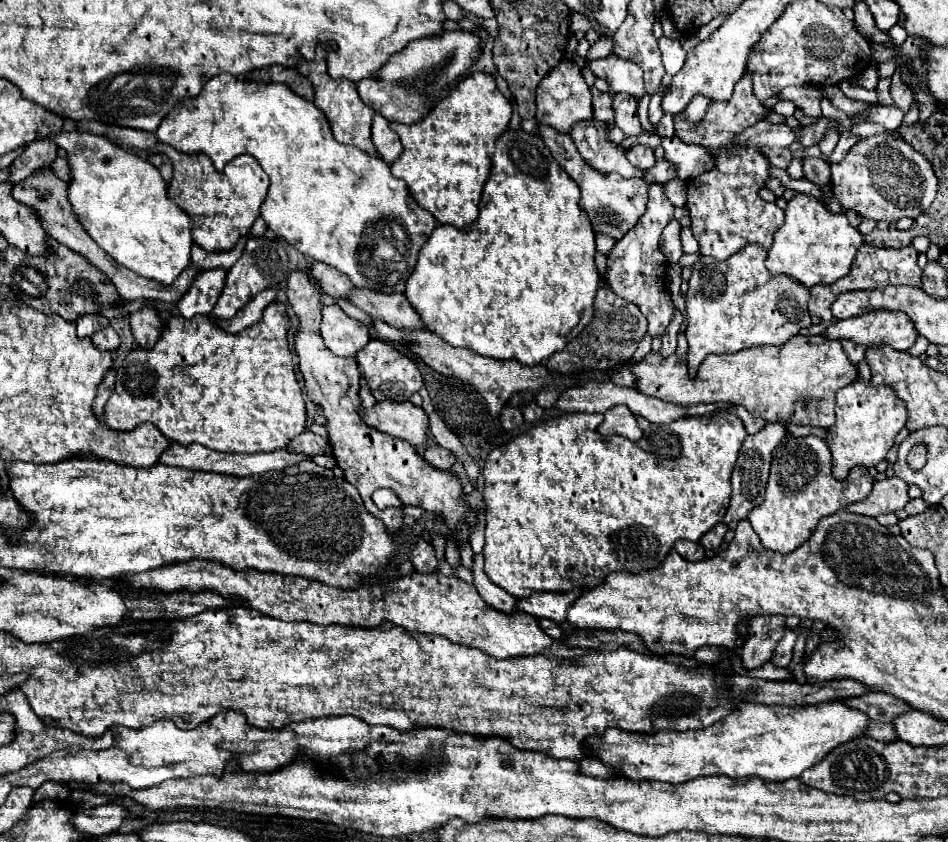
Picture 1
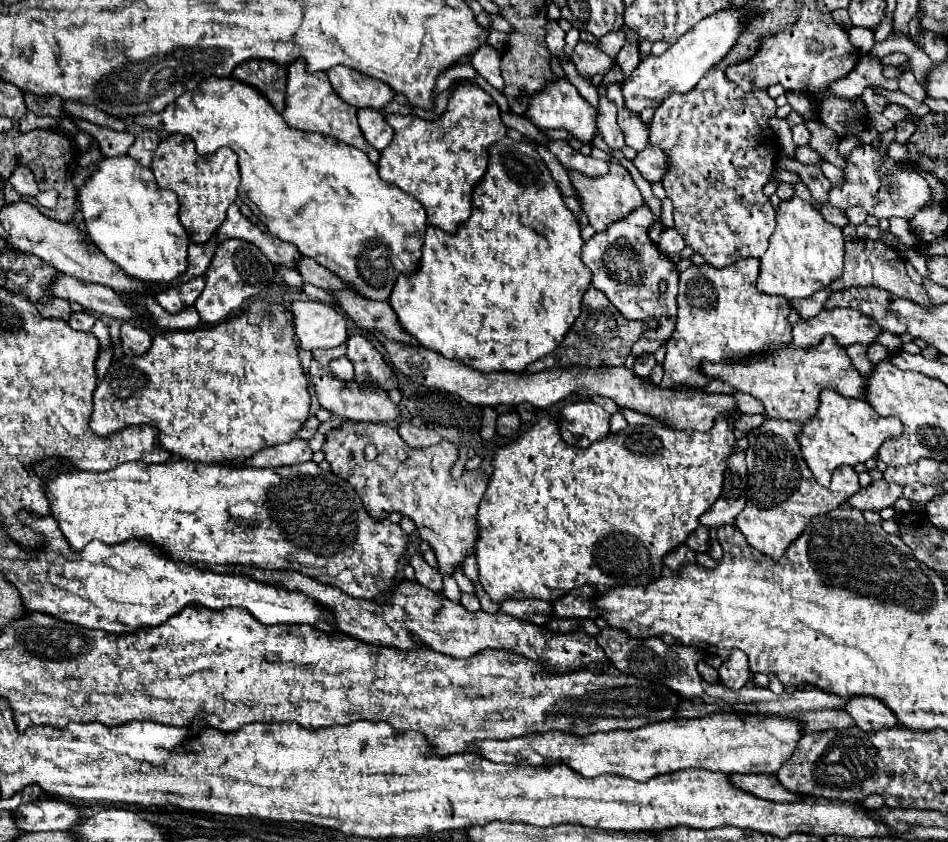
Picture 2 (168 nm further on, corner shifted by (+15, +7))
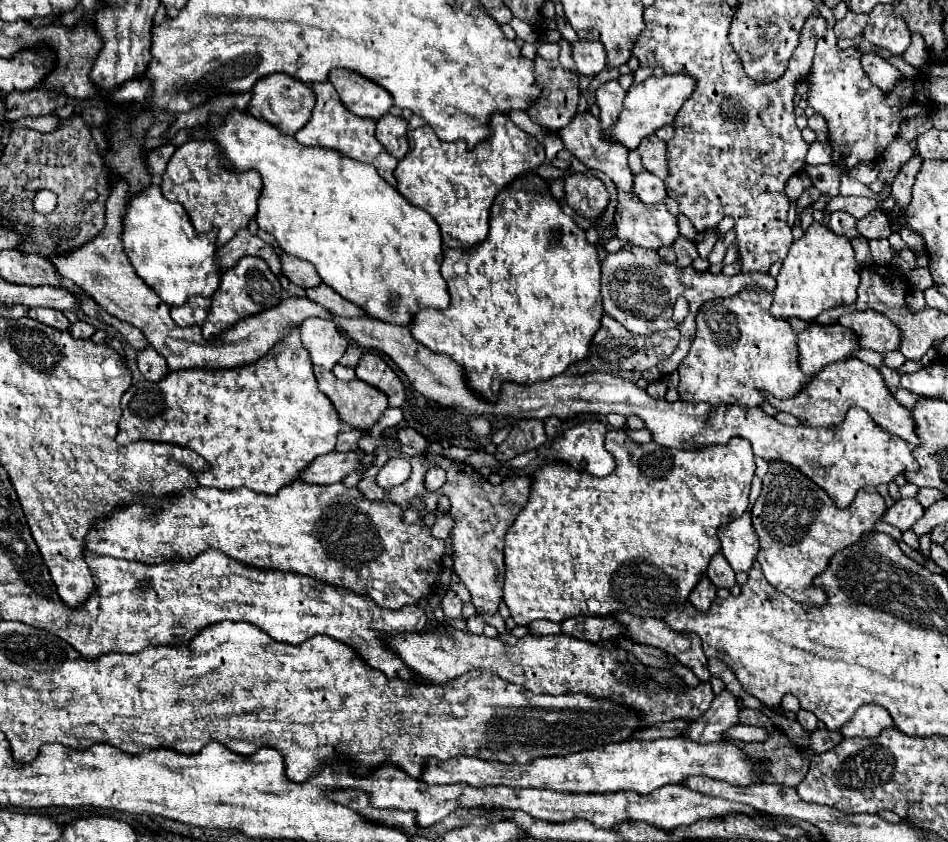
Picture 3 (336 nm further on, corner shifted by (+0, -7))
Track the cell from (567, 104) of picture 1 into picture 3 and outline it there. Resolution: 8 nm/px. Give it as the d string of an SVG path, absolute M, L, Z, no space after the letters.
M578 113L574 115L572 123L568 123L568 127L560 129L560 139L564 141L564 147L580 161L584 163L588 169L596 169L602 171L604 175L608 175L614 185L626 193L632 191L632 183L634 183L634 173L628 167L628 149L620 147L620 143L604 143L604 139L600 139L600 121L596 117L592 117L590 113Z

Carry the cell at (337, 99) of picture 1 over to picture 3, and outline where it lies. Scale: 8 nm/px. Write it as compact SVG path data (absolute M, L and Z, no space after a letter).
M324 81L324 83L314 83L312 91L316 95L316 107L312 111L310 121L294 135L296 141L304 143L304 145L318 145L318 147L326 147L326 149L336 149L342 155L362 161L362 163L370 163L372 167L376 167L378 175L390 183L392 187L396 187L396 179L394 179L394 169L396 169L396 159L384 149L384 145L376 139L374 129L376 129L376 121L374 119L364 119L358 117L354 113L350 113L338 99L336 89L332 87L332 83Z

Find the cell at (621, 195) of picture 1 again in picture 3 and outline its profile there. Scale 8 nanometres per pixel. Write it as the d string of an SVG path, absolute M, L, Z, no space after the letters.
M618 191L614 223L618 227L618 239L626 239L644 249L672 247L680 237L678 219L668 213L664 203L646 205L638 199L632 199L632 193L624 191Z

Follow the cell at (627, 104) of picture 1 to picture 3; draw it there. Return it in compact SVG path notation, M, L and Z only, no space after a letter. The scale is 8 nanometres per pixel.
M650 135L644 139L638 147L638 153L642 157L642 165L646 171L654 173L660 179L668 177L668 159L666 159L666 143L660 141L656 135Z

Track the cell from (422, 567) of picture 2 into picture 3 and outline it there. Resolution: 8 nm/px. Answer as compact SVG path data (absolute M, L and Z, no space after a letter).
M452 591L446 593L442 607L444 607L444 617L446 617L446 619L462 619L462 621L468 619L468 617L462 613L462 601L460 601Z

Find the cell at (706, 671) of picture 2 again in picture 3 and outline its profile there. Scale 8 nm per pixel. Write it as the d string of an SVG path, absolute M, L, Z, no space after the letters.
M614 615L616 621L626 625L628 633L634 643L660 647L664 653L674 655L680 663L690 667L700 681L708 681L710 673L706 669L706 655L702 651L702 643L698 635L692 633L678 633L670 629L662 619L652 617L634 617L634 615Z

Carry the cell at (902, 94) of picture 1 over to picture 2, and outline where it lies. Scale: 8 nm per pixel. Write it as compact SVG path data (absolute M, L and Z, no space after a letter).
M889 103L889 105L883 109L883 115L885 115L889 121L893 121L893 123L901 121L901 117L913 117L915 121L919 119L918 116L912 114L906 107L897 105L897 103Z

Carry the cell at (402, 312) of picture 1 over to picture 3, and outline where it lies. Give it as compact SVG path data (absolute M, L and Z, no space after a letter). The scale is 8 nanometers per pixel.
M282 253L280 263L282 263L284 277L288 277L292 283L300 285L302 289L308 289L308 287L314 287L316 283L320 283L316 269L308 261L298 259L294 255L288 255L288 253Z

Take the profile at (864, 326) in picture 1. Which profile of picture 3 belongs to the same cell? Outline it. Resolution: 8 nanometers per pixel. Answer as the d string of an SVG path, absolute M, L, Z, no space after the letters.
M810 323L802 333L798 333L798 365L806 375L816 375L822 367L848 357L858 351L852 333L834 323L818 325Z

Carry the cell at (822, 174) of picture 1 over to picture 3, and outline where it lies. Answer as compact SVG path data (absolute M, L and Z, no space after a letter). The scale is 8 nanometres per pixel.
M834 211L830 215L830 225L828 227L830 227L832 233L842 235L842 237L846 237L850 241L860 237L860 233L856 229L856 219L850 213L846 213L846 211Z

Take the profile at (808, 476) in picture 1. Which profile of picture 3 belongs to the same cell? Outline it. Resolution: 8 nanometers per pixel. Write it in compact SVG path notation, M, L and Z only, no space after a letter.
M770 463L762 481L762 493L750 511L754 531L760 537L758 563L768 583L796 603L824 605L828 595L824 589L814 587L814 579L826 571L836 551L860 543L864 535L874 533L874 525L882 519L884 511L884 497L872 487L860 489L846 509L838 509L832 499L816 487L816 483L800 475L800 471L784 463Z

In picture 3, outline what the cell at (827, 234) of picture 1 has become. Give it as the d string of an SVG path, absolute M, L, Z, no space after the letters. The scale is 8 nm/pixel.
M812 223L804 231L804 237L796 239L792 243L776 281L778 281L778 285L776 285L776 291L772 293L774 301L772 301L772 307L770 307L772 317L776 317L776 319L798 317L802 321L814 321L826 309L850 305L850 303L856 301L856 289L858 289L858 283L860 283L860 265L854 257L854 249L852 249L852 243L848 239L834 235L832 231L828 231L828 227L824 227L820 223Z

